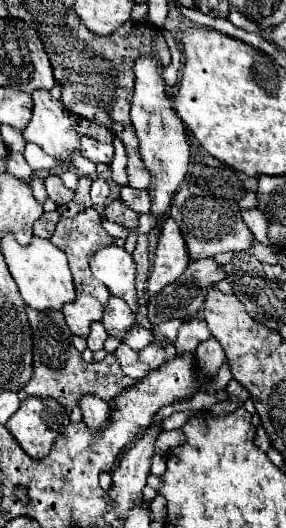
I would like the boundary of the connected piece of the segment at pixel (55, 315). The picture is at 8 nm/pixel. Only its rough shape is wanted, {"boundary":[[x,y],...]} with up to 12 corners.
{"boundary":[[27,308],[33,330],[27,396],[55,398],[71,422],[77,402],[111,404],[137,380],[113,354],[85,362],[61,312]]}

